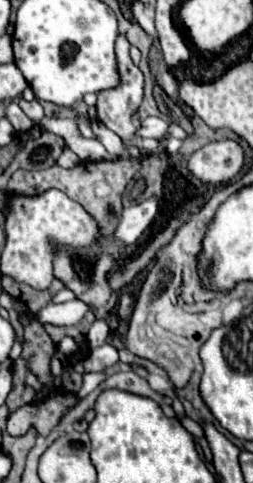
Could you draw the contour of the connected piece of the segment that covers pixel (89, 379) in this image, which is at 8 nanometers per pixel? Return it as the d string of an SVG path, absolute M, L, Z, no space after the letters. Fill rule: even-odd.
M78 363L74 371L82 375L82 389L80 389L80 397L84 397L86 393L90 393L94 387L98 387L98 385L100 385L102 381L106 381L106 377L108 377L104 371L98 371L98 373L90 373L90 371L86 371L86 369L82 367L82 363Z

